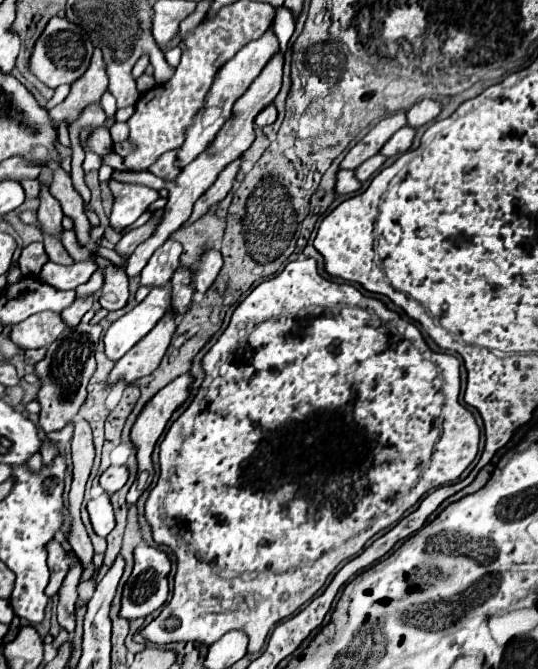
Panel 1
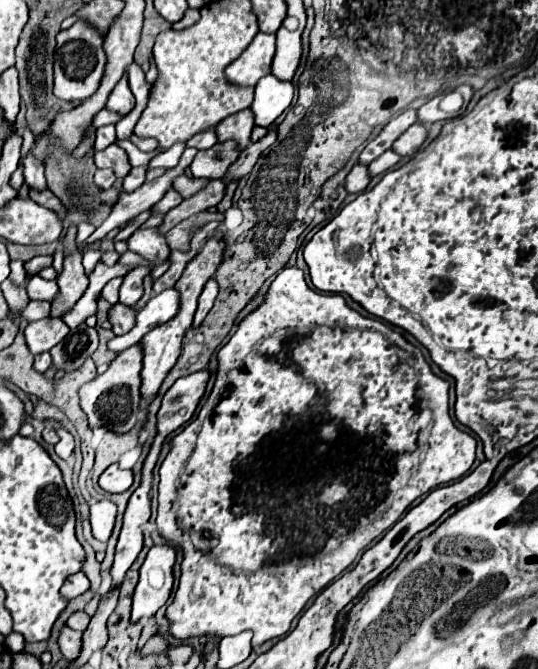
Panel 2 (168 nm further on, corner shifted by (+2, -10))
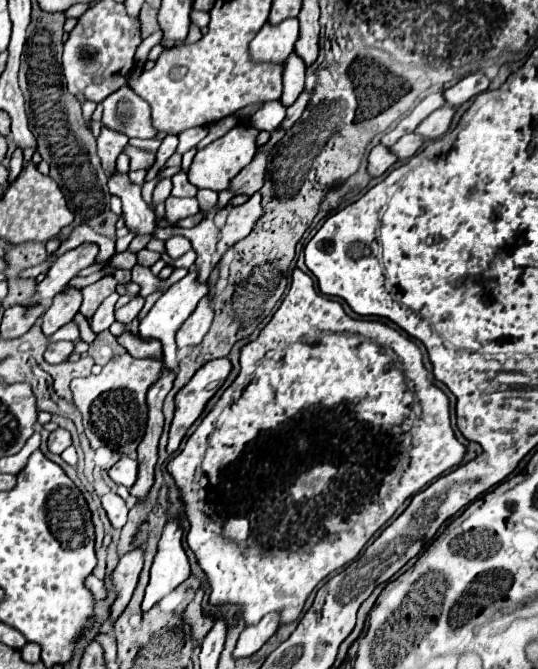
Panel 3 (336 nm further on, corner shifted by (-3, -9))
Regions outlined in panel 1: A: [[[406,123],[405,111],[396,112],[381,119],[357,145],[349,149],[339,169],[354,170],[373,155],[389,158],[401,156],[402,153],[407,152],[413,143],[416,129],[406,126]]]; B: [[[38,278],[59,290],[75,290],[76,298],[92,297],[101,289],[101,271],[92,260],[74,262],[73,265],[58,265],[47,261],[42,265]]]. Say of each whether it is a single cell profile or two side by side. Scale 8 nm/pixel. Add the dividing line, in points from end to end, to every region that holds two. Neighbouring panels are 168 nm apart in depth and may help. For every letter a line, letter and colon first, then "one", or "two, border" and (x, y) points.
A: two, border (405, 126), (401, 127), (378, 150), (378, 154)
B: two, border (96, 268), (83, 284), (79, 284), (73, 289)

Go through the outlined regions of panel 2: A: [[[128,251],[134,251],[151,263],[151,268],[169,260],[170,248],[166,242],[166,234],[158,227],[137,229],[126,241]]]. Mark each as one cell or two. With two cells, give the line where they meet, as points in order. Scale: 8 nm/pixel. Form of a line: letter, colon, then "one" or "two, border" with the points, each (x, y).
A: one

